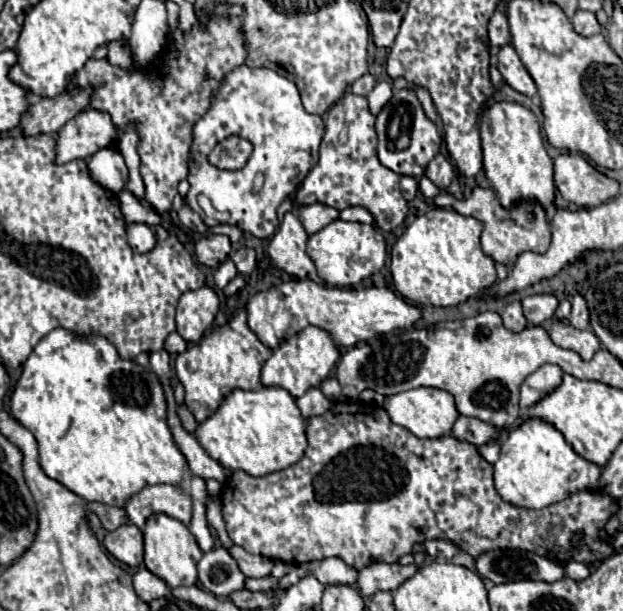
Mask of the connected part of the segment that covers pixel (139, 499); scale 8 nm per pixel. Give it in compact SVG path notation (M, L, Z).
M150 485L144 487L140 493L132 495L132 499L126 505L126 513L130 523L138 525L140 529L154 513L164 513L182 521L184 525L190 525L192 499L188 493L174 485Z

